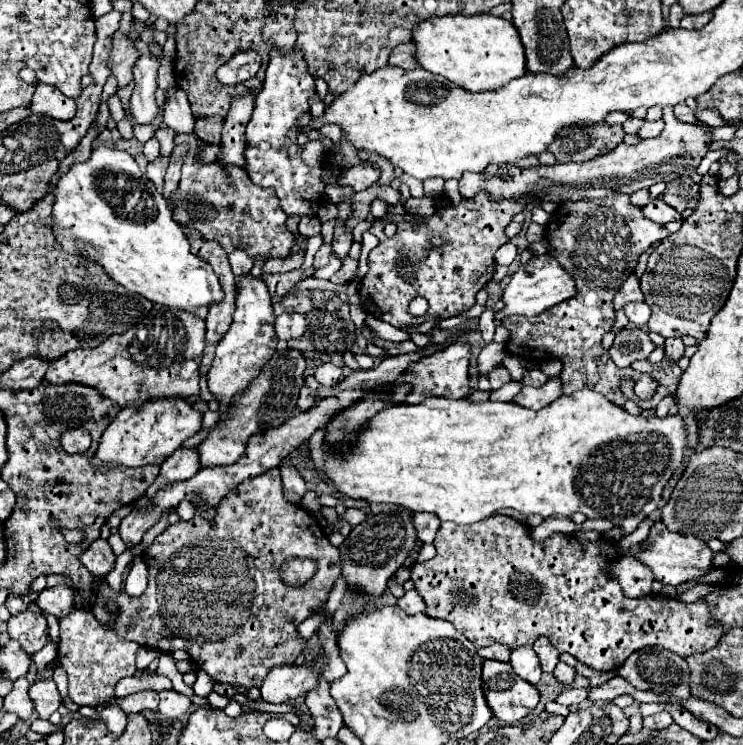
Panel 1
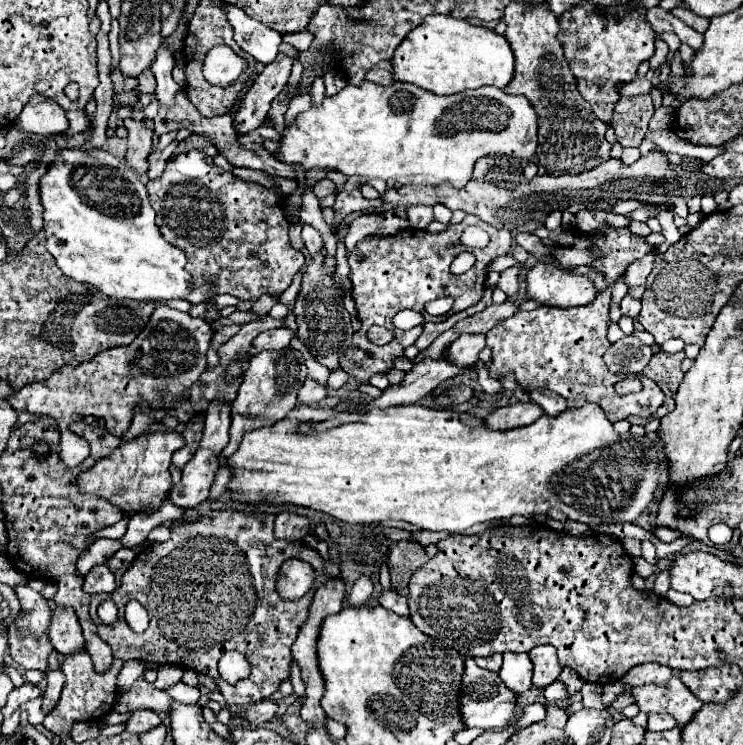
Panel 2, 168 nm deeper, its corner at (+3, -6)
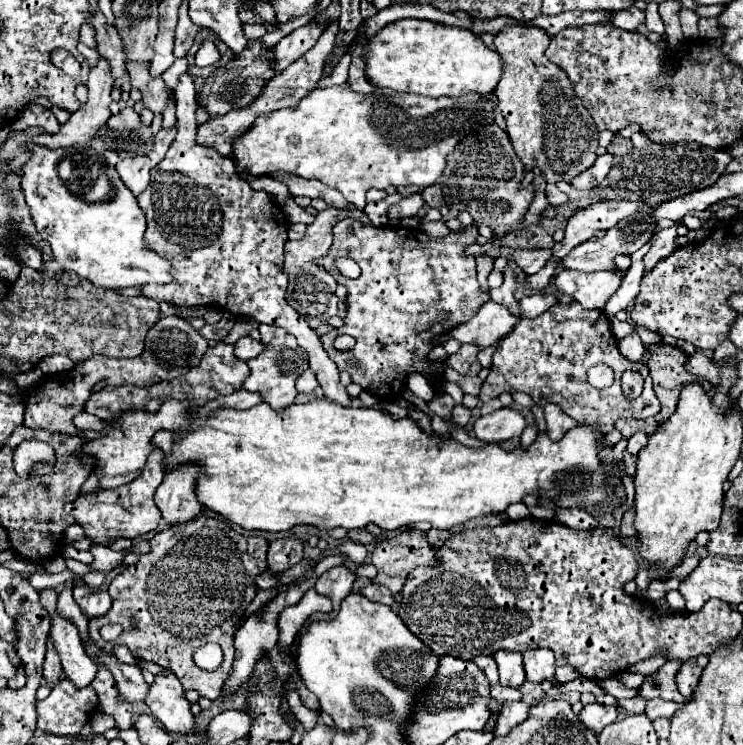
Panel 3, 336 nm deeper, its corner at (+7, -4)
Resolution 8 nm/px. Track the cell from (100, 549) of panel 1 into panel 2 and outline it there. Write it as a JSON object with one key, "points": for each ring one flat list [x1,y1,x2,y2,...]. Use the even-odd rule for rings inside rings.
{"points":[[97,564,89,570,83,582,83,590,89,594,97,592,113,592,115,590,115,574,109,570,107,564]]}

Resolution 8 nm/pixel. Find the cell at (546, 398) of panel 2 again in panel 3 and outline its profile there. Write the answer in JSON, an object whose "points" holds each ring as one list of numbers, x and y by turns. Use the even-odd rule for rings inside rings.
{"points":[[545,404,545,420,547,420,547,436,555,442,561,440,569,430,579,426,557,404]]}

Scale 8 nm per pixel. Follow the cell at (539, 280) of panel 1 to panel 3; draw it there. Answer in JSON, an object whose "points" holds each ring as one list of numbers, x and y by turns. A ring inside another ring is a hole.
{"points":[[561,270,555,278,559,292,569,294,587,310,603,310,607,300,619,290,623,276,615,270,599,272,573,272]]}

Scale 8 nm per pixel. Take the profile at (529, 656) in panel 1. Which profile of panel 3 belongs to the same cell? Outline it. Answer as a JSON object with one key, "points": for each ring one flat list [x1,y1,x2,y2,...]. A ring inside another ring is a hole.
{"points":[[499,650,493,654,497,666,499,666,499,682,503,686,519,688,525,682,525,670,523,670,523,658,519,652]]}

